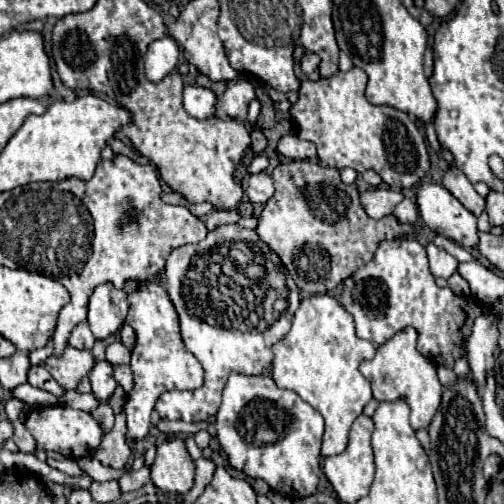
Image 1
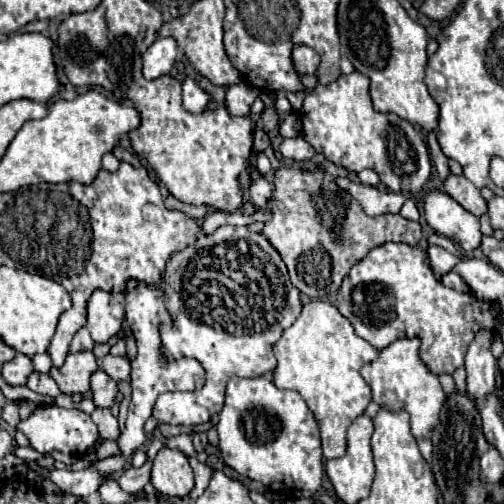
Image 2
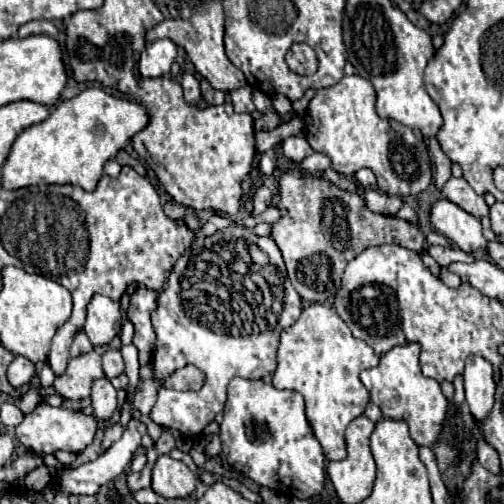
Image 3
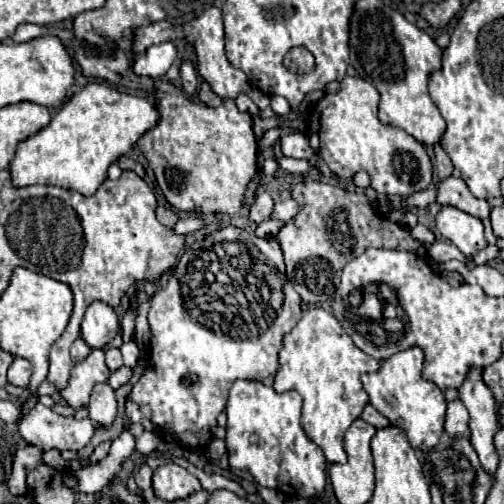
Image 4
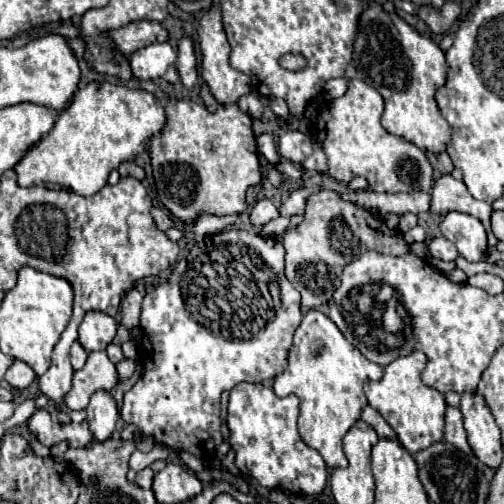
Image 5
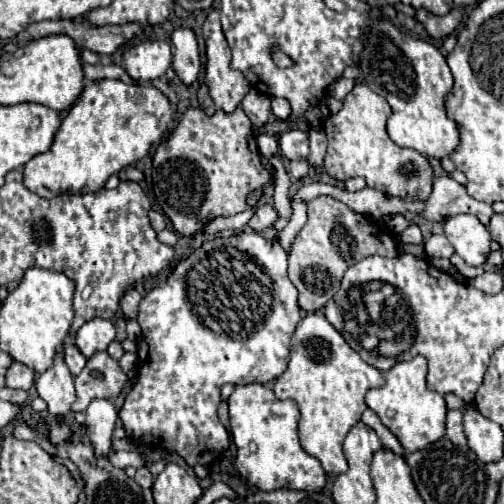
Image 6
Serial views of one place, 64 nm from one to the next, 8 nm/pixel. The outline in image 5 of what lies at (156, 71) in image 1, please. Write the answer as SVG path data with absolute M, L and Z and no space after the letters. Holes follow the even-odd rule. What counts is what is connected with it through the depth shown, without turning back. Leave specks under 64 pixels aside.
M164 42L164 44L150 44L130 56L132 74L140 80L156 80L162 78L176 60L176 50Z

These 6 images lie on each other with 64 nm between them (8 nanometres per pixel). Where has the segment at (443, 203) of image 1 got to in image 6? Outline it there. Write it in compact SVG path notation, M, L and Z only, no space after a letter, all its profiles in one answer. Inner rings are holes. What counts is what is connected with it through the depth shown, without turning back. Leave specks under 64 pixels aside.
M456 214L444 220L444 234L466 264L480 266L490 254L490 234L472 214Z

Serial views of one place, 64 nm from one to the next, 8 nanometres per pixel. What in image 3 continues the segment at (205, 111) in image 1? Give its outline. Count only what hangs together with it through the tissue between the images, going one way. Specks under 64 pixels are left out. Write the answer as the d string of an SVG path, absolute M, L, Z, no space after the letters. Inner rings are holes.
M184 74L182 78L182 88L184 88L184 100L188 100L188 104L198 106L202 102L202 92L200 92L200 82L192 76L192 74Z

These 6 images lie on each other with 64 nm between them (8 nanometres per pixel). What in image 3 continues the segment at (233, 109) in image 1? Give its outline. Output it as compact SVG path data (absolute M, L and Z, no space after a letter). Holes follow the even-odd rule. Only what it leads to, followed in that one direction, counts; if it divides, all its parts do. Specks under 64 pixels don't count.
M242 86L230 92L232 98L232 106L238 114L252 114L254 112L254 104L252 104L252 88L250 86Z

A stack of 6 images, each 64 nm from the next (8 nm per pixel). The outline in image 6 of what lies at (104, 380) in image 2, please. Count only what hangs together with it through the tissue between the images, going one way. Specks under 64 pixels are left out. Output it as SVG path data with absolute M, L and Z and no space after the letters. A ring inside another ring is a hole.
M92 400L86 410L86 436L94 444L98 456L110 452L112 432L118 420L118 412L112 400Z

